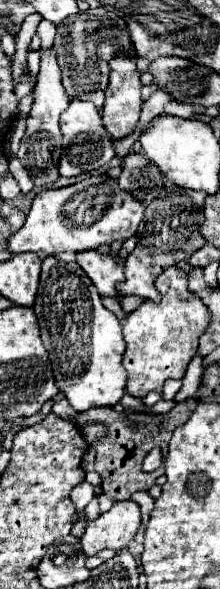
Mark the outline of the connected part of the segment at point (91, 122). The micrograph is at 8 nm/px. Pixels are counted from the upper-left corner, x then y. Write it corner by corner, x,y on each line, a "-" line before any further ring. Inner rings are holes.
72,100
70,106
60,116
60,128
62,128
62,156
60,156
60,176
80,176
86,172
92,172
104,164
108,164
116,152
112,148
112,138
108,136
100,112
94,108
94,104

